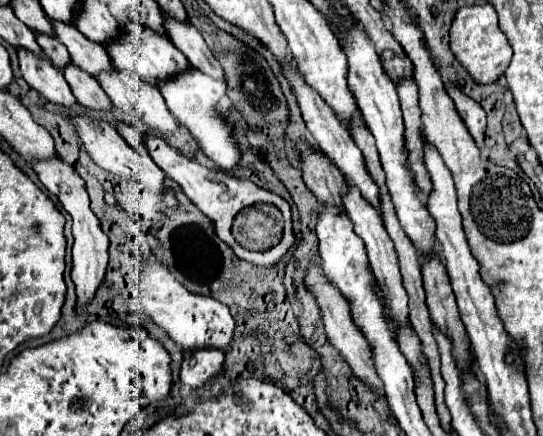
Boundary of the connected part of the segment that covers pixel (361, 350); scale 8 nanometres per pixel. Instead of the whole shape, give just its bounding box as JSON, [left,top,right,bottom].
[305,265,389,415]

